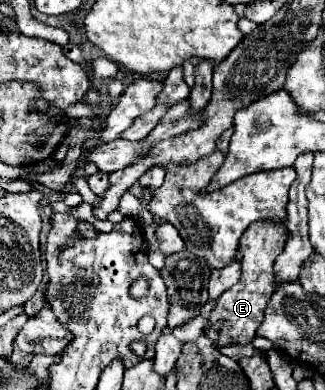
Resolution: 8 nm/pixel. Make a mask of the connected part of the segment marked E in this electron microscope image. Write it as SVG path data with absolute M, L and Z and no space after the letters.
M255 221L243 233L239 243L239 255L237 255L241 261L241 279L215 301L215 309L211 311L211 317L209 317L209 323L215 323L219 319L225 321L221 327L221 337L215 343L217 347L229 345L229 343L245 345L253 341L255 331L263 321L263 311L267 307L267 301L277 289L273 263L277 255L283 251L287 237L289 235L287 235L285 223L275 223L275 221Z

